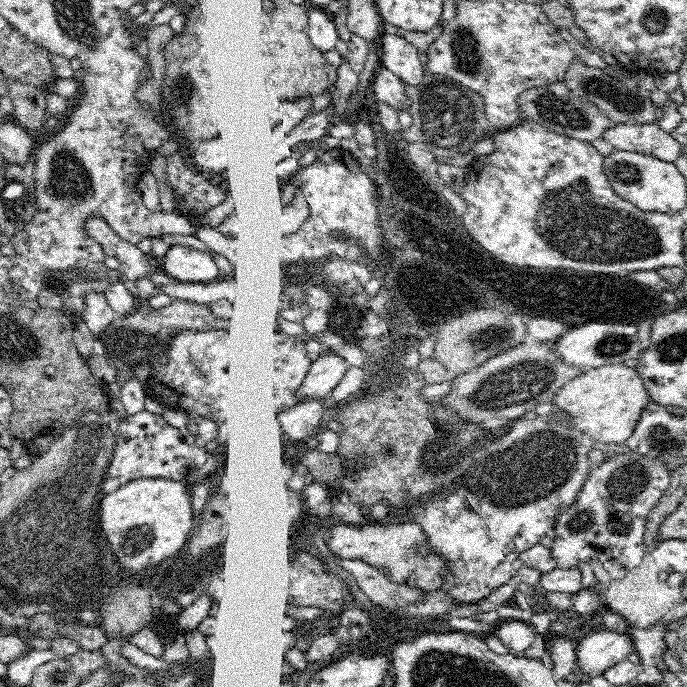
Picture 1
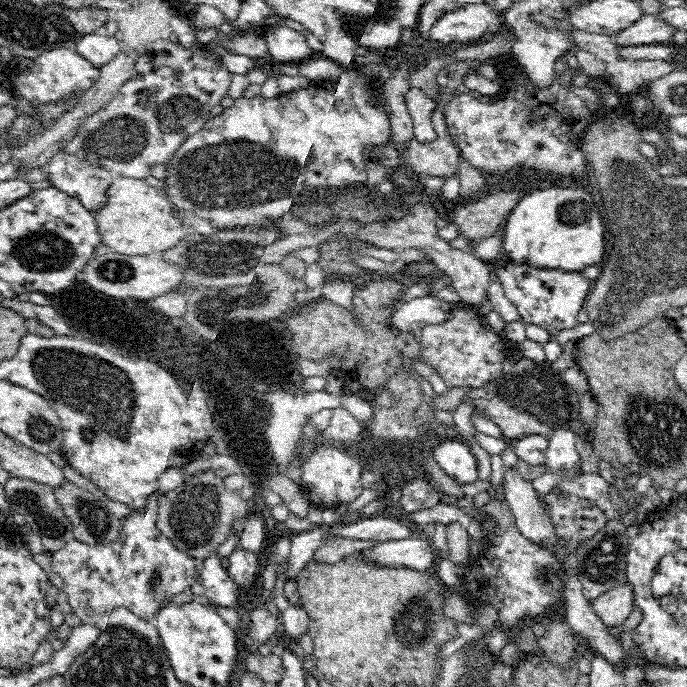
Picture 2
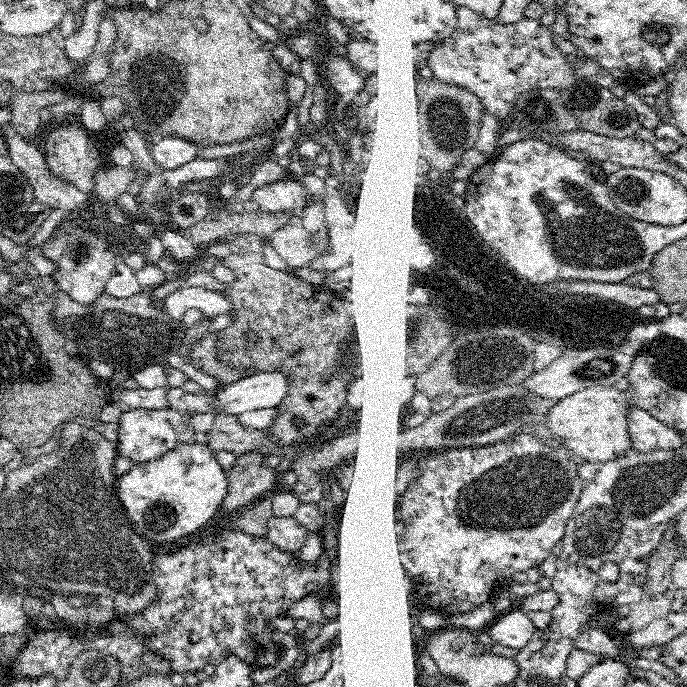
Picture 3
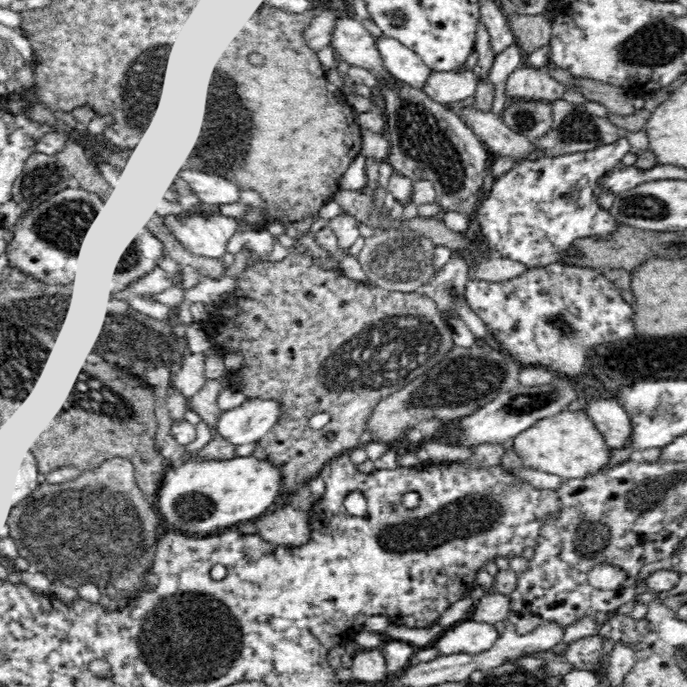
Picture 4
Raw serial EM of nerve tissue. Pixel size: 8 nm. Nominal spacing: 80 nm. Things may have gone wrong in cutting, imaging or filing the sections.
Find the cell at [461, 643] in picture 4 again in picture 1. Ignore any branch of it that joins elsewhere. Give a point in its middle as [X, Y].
[519, 637]

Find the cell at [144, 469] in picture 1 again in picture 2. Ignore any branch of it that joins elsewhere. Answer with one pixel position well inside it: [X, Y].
[551, 298]

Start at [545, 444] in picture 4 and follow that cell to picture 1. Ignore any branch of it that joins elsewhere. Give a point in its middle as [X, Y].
[605, 402]

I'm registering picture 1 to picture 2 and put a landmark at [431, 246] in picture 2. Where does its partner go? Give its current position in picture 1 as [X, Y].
[319, 457]

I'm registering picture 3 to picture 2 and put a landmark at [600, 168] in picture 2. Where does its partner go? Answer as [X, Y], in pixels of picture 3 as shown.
[148, 574]

